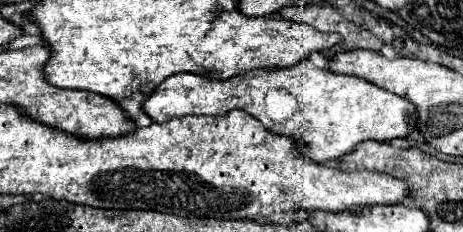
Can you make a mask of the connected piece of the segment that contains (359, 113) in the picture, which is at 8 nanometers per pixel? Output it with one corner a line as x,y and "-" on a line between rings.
307,60
287,70
247,72
245,76
223,82
197,74
173,74
153,90
141,108
153,122
165,122
177,116
223,116
239,108
257,118
269,132
295,138
303,154
319,164
349,154
365,140
389,142
393,138
405,138
413,128
413,104
405,98
393,96
355,76
337,76
329,70
315,68

